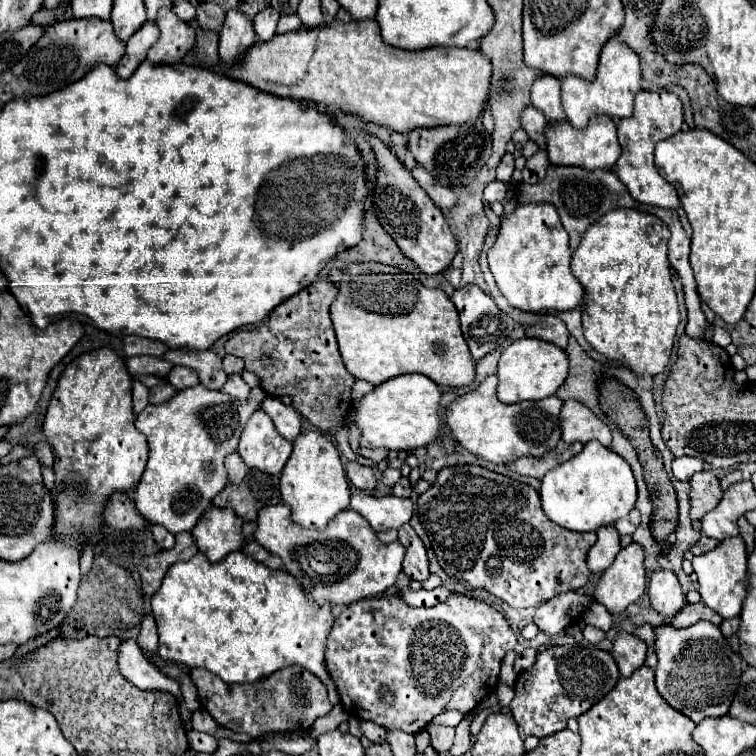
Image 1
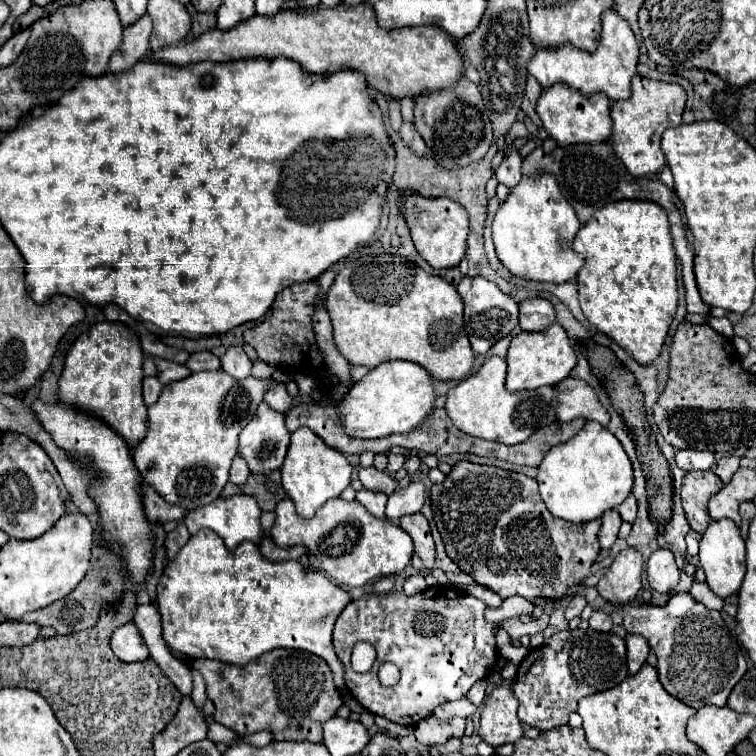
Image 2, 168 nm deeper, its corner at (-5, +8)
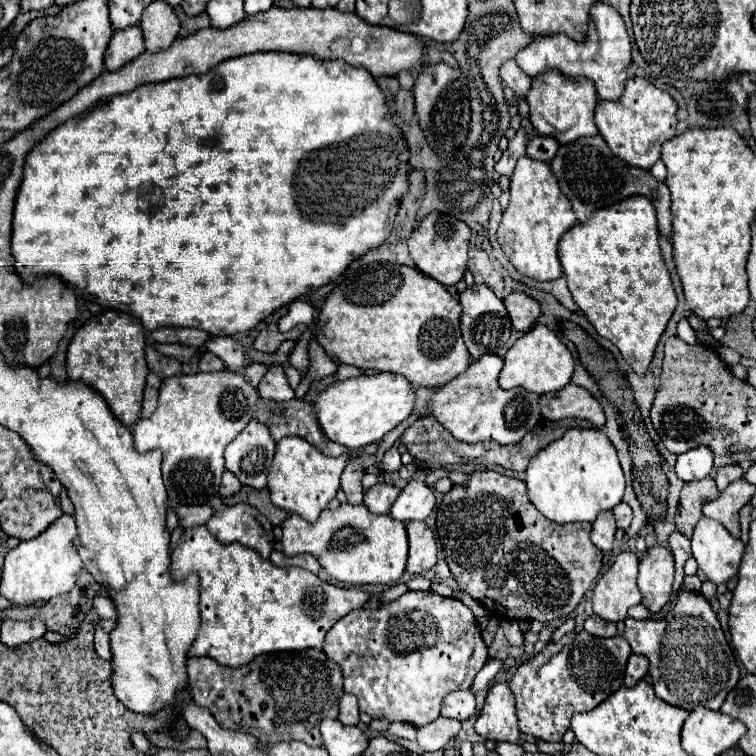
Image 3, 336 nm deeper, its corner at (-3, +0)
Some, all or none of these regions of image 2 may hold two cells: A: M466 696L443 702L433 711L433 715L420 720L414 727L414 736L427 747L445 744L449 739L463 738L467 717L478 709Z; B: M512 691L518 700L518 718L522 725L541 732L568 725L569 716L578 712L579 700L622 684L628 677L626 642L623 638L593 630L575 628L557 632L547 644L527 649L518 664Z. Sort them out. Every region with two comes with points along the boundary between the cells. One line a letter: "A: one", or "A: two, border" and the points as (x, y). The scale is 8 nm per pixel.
A: two, border (433, 715), (444, 720), (455, 716), (465, 719)
B: one

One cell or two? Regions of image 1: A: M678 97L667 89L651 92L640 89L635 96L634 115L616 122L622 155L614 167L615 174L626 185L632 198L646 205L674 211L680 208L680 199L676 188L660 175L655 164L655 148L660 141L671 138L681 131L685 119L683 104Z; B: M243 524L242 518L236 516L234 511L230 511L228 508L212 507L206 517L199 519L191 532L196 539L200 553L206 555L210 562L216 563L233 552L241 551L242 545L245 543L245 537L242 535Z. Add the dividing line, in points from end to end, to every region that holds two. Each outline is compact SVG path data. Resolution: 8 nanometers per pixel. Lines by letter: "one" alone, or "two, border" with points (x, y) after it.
A: one
B: one

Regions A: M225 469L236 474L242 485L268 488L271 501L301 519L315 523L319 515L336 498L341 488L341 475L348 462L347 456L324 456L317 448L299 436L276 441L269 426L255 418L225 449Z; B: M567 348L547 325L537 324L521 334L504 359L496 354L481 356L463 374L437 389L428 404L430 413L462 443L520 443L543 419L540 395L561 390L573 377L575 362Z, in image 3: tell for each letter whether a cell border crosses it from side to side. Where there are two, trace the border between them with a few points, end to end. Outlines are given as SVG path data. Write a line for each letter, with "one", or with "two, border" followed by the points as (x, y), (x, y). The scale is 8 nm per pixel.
A: two, border (277, 441), (272, 464), (268, 468), (266, 487)
B: two, border (504, 359), (497, 379), (498, 384), (503, 389), (522, 387), (539, 395)

